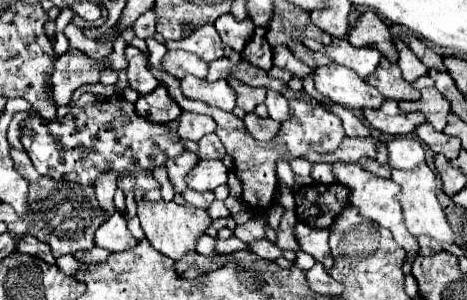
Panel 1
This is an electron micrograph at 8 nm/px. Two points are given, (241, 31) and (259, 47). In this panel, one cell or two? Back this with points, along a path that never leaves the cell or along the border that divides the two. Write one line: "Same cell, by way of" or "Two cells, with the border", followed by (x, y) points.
Two cells, with the border (241, 53), (245, 49), (245, 46), (251, 41), (251, 38), (253, 37), (256, 27)

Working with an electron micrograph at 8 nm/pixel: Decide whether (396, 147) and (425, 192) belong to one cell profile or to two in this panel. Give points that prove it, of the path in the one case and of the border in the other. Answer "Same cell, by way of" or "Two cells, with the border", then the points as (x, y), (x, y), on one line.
Two cells, with the border (392, 169), (412, 170), (413, 168), (415, 168), (415, 166), (418, 166), (418, 163), (426, 162)

